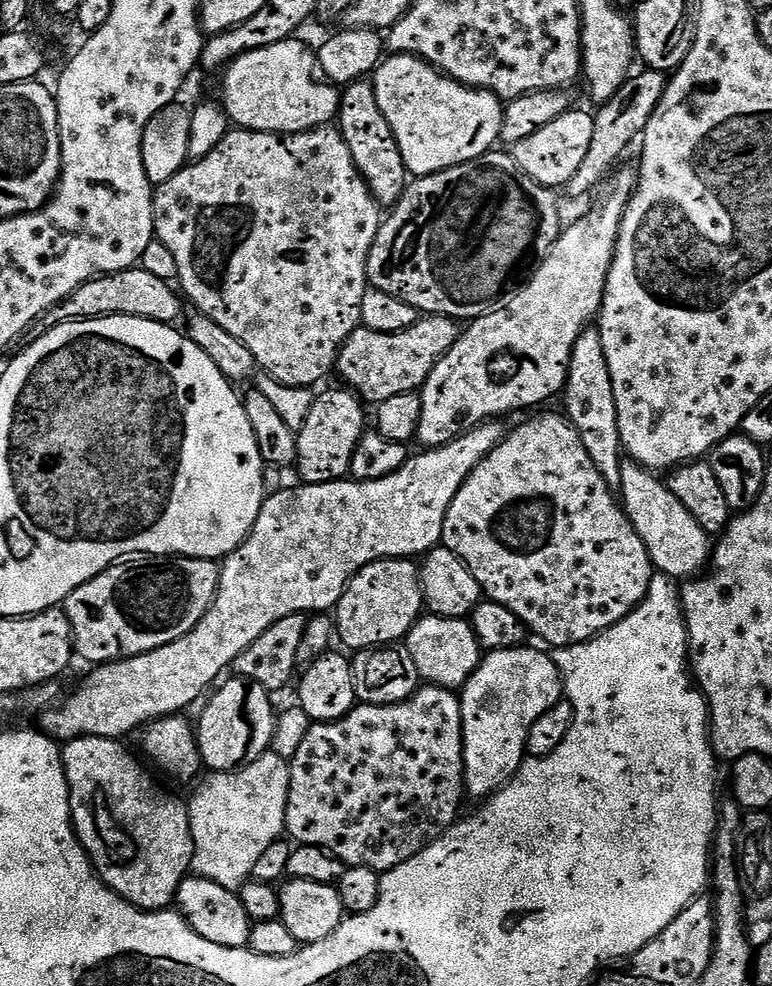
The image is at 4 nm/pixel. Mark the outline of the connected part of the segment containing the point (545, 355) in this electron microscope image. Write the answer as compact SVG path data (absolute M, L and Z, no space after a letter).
M617 167L599 193L600 201L581 220L565 227L554 242L550 254L538 266L525 288L519 289L508 303L471 321L461 331L452 349L436 363L430 378L420 389L422 418L418 422L416 440L425 449L441 448L454 438L466 434L479 424L504 418L507 412L520 412L535 404L544 404L551 396L559 397L568 380L570 354L585 328L597 319L612 256L626 206L636 188L637 169Z

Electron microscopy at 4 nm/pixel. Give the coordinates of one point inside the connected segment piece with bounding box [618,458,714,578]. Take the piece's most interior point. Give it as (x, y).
(677, 545)

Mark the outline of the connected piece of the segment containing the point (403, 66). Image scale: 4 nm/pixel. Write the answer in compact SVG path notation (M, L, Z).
M399 54L381 60L370 83L376 91L382 114L386 114L386 122L390 122L390 130L394 130L402 162L413 177L433 176L436 172L444 172L447 168L484 156L497 147L504 104L493 92L487 92L485 88L469 88L467 84L460 84L451 76L445 76L440 69L432 67L425 60Z

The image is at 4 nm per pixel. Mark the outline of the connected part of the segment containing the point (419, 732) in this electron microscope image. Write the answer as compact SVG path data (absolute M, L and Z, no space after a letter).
M424 684L408 700L390 706L374 706L357 703L341 720L309 723L306 738L302 738L302 746L298 746L298 754L294 754L288 765L290 770L290 794L286 802L287 835L297 845L309 844L315 848L325 848L331 856L336 856L349 868L369 868L378 873L389 872L402 866L410 858L414 858L428 844L456 823L460 812L460 799L465 799L464 787L464 731L462 730L462 714L460 713L460 697L451 688L439 688L437 684Z

